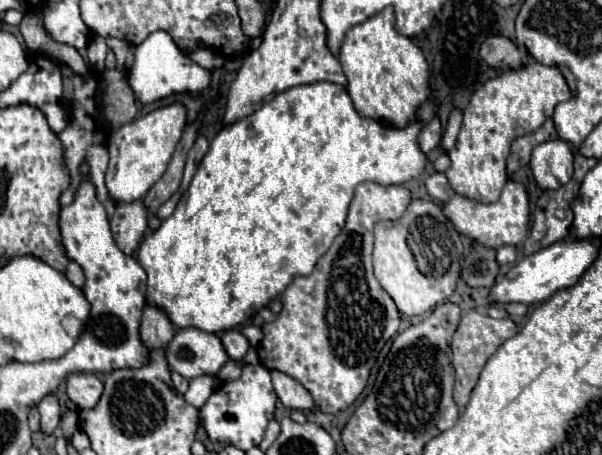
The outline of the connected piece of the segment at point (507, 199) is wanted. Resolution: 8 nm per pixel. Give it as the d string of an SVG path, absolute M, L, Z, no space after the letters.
M508 180L502 188L502 194L492 204L482 204L464 196L454 196L450 202L444 204L442 212L452 220L454 228L466 234L470 240L476 240L488 248L500 248L504 244L520 246L528 234L528 220L530 220L530 206L528 206L528 192L524 184Z

